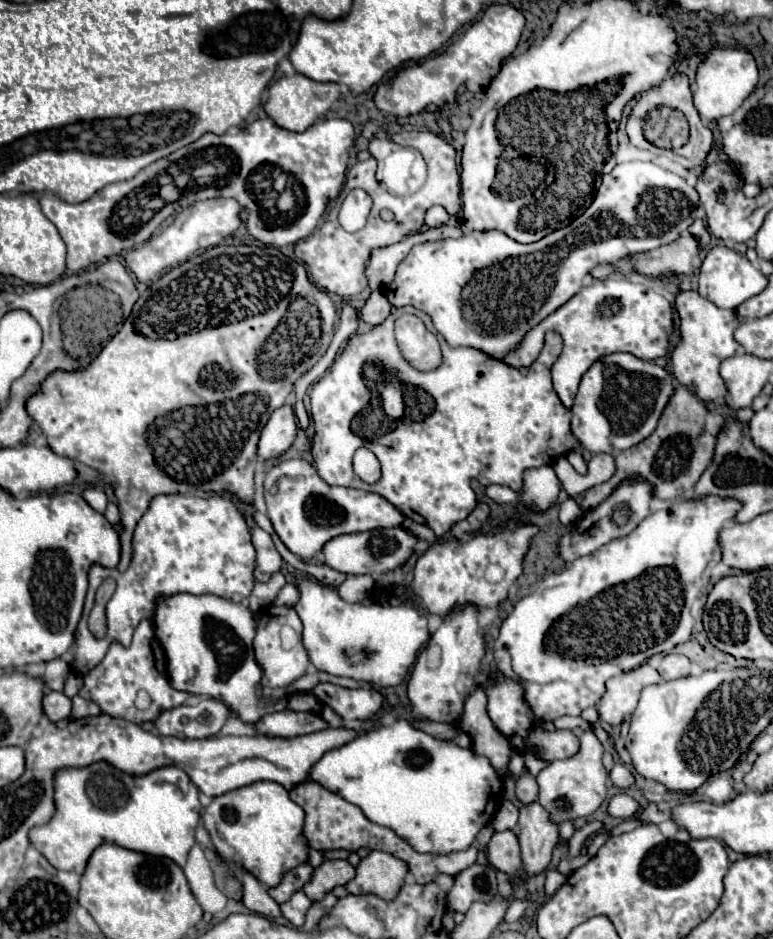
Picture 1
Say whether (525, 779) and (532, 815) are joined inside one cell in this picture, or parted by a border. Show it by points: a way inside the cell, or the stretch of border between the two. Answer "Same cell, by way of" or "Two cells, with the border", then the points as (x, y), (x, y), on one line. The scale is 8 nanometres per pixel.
Two cells, with the border (515, 779), (515, 793), (518, 800), (520, 800), (520, 802), (522, 802), (522, 804), (525, 805), (530, 805), (537, 801)

